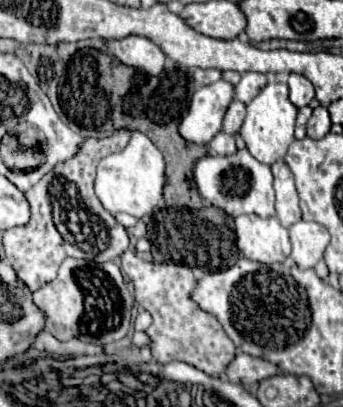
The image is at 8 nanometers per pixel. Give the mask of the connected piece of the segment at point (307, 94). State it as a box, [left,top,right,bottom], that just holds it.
[287,73,315,107]

